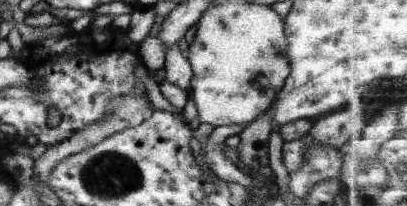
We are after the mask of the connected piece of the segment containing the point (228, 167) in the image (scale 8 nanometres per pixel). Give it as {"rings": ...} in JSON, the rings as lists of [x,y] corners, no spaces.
{"rings":[[[238,123],[237,125],[220,125],[214,127],[209,134],[207,143],[202,147],[203,162],[207,168],[217,177],[217,180],[224,182],[240,183],[244,187],[255,184],[264,188],[262,184],[251,178],[244,178],[227,157],[227,150],[224,147],[224,141],[229,135],[238,135],[238,133],[247,125],[247,123]]]}

